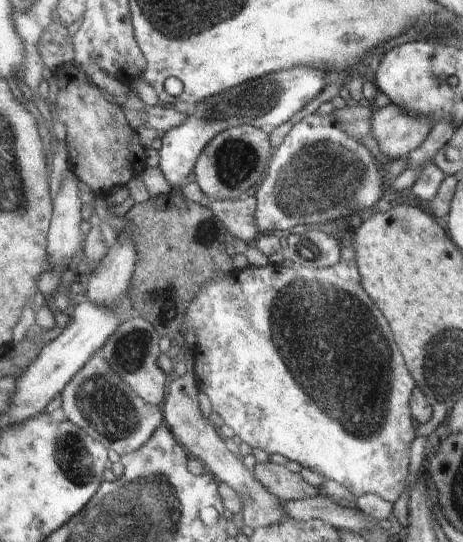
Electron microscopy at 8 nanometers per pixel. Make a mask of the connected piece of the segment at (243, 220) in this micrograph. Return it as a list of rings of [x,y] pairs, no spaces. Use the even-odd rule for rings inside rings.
[[[253,194],[236,200],[215,200],[211,205],[217,219],[229,228],[232,237],[253,244],[259,231],[256,227],[256,199]]]

